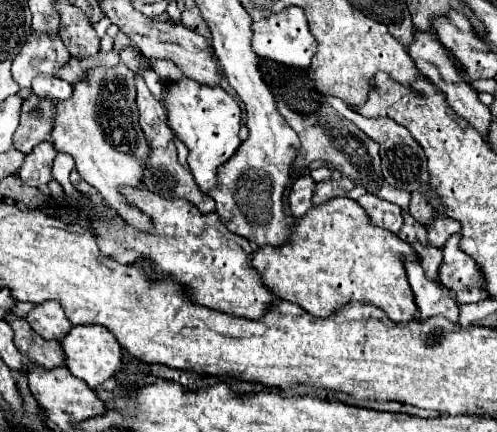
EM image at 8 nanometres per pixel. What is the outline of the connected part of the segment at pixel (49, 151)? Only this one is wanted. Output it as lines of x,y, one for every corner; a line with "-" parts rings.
49,141
39,143
29,155
25,155
25,161
19,169
19,177
23,183
31,187
43,187
51,181
51,167
57,151

